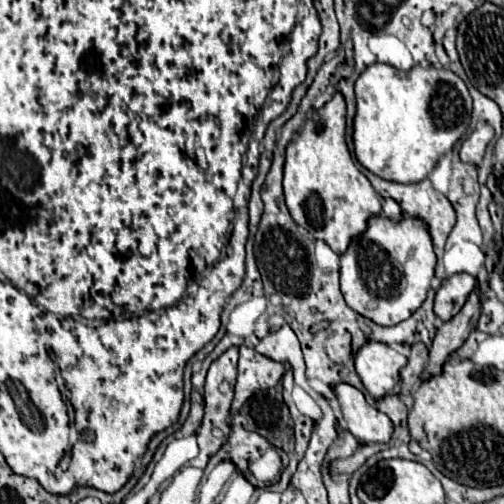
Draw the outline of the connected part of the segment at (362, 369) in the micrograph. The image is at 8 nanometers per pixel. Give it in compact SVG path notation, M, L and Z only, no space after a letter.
M370 340L356 352L354 364L364 388L374 398L382 398L394 392L398 372L406 364L406 356L392 350L388 344Z

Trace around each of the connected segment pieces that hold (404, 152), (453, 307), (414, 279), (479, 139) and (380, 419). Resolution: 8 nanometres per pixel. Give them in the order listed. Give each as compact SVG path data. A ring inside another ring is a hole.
M374 62L356 80L356 100L358 110L354 116L354 154L358 162L384 180L394 180L400 184L424 180L432 168L438 164L440 156L448 152L468 130L472 114L472 98L466 84L458 74L444 74L448 68L414 66L410 72L402 72L390 64Z
M454 274L448 276L440 290L436 292L434 300L434 312L440 320L450 320L466 302L468 294L474 290L476 280L470 274Z
M376 214L368 220L366 230L340 254L340 290L352 310L380 326L394 326L412 316L424 302L430 280L434 278L434 268L434 244L422 220L406 214L402 220Z
M482 124L478 126L464 142L460 148L460 160L478 166L484 158L484 150L488 146L488 142L494 138L494 128L490 124Z
M338 382L332 386L336 400L340 404L340 410L344 414L348 432L362 444L372 444L372 442L388 442L392 434L392 422L386 414L370 406L364 398L364 394L346 384Z

